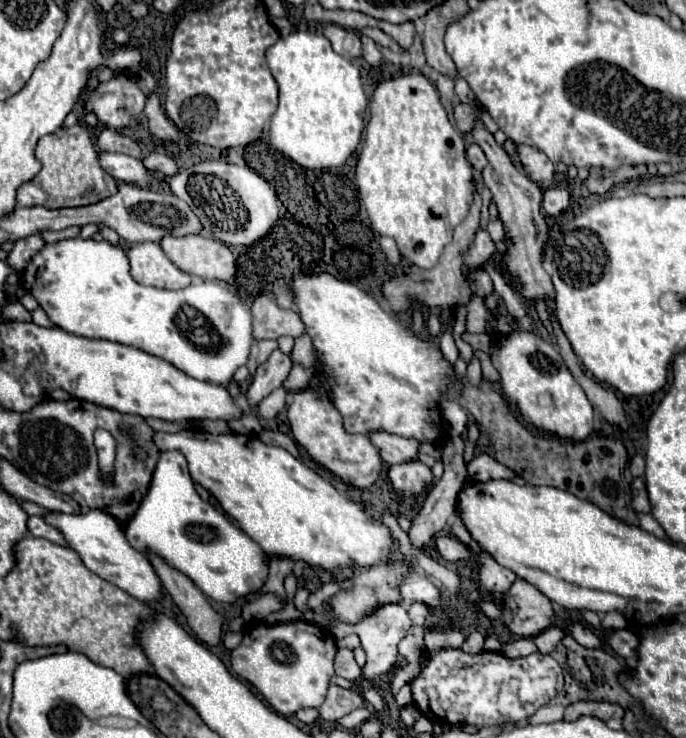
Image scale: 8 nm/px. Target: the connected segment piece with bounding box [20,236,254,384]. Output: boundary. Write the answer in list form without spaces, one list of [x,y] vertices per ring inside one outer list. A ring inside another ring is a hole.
[[[70,238],[58,240],[54,244],[44,244],[44,248],[28,262],[22,272],[22,286],[28,294],[36,298],[40,308],[48,314],[50,322],[58,328],[86,338],[104,338],[118,344],[134,346],[152,356],[158,356],[178,370],[186,372],[196,380],[206,380],[214,384],[226,384],[232,380],[236,368],[244,366],[250,356],[252,346],[252,316],[240,304],[240,298],[216,282],[190,284],[182,290],[162,290],[154,286],[142,286],[130,276],[128,256],[122,244],[110,244],[108,240],[94,238]]]

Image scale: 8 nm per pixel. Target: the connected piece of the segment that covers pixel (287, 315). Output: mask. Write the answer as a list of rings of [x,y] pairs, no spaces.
[[[258,296],[252,304],[254,314],[254,338],[278,338],[278,336],[302,336],[304,324],[294,310],[284,310],[274,304],[270,296]]]

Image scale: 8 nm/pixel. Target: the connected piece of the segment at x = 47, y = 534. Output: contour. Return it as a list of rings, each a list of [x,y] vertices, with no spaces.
[[[30,516],[30,518],[28,518],[28,532],[30,532],[32,536],[46,538],[46,540],[50,540],[50,542],[54,542],[54,544],[60,544],[60,546],[66,544],[64,538],[62,538],[62,534],[60,534],[54,526],[48,526],[40,516]]]

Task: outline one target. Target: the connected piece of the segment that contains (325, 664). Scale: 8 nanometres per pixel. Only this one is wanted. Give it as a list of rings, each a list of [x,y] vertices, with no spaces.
[[[294,620],[288,624],[268,626],[264,622],[256,622],[252,626],[252,634],[246,630],[244,640],[230,652],[232,670],[250,682],[268,704],[290,716],[300,708],[318,708],[330,686],[330,678],[334,676],[334,656],[336,656],[336,640],[316,624],[306,620]]]

